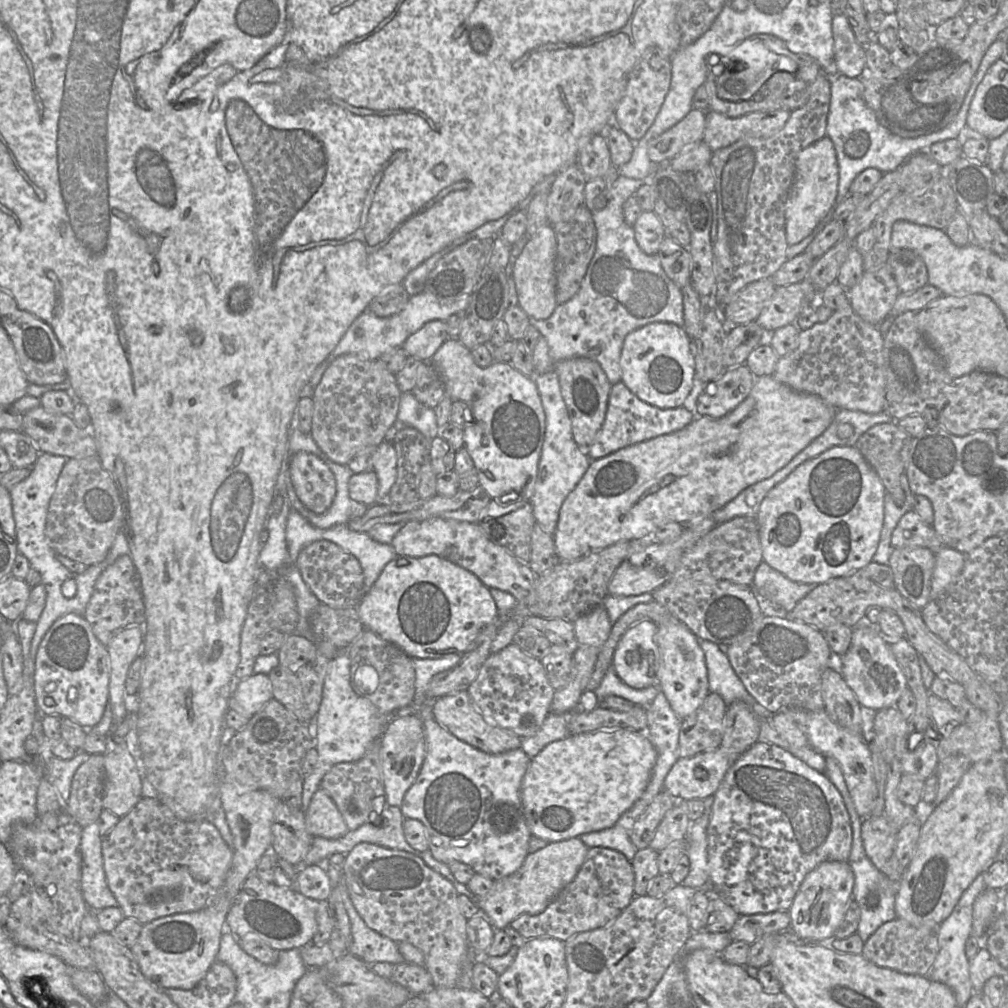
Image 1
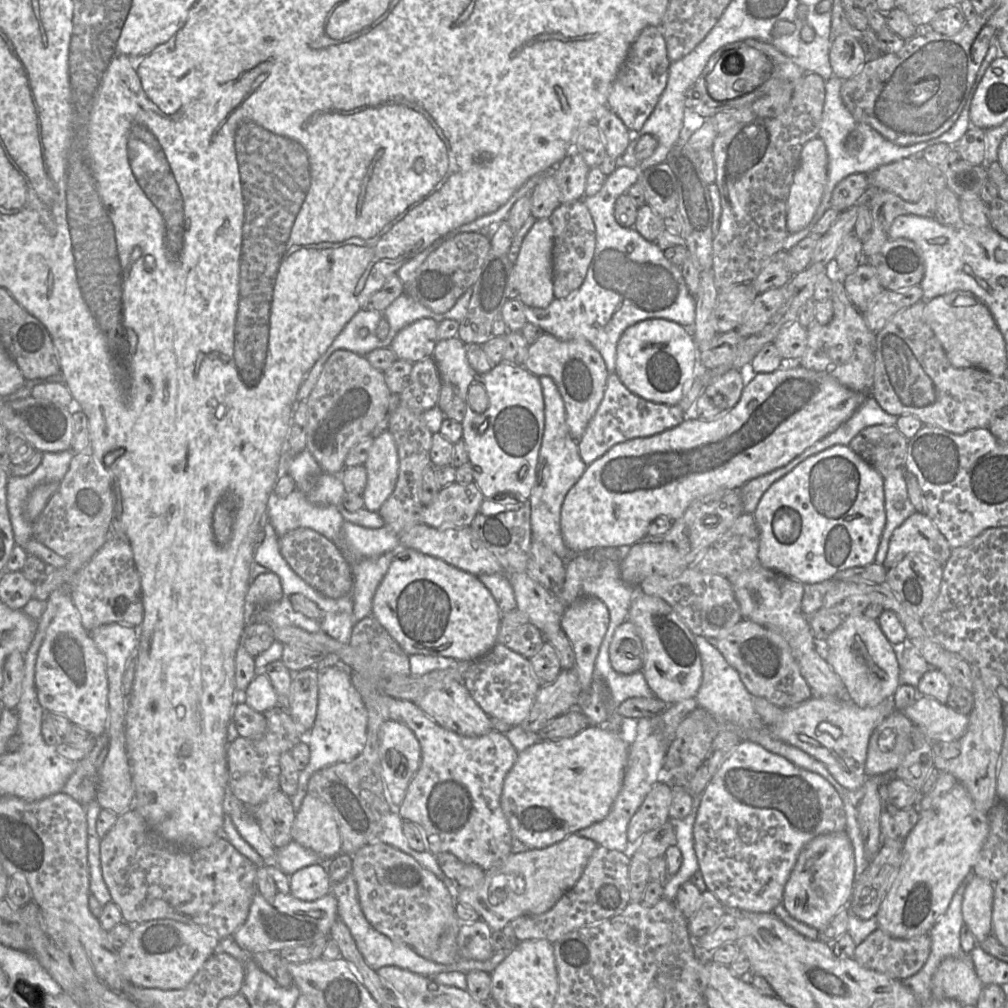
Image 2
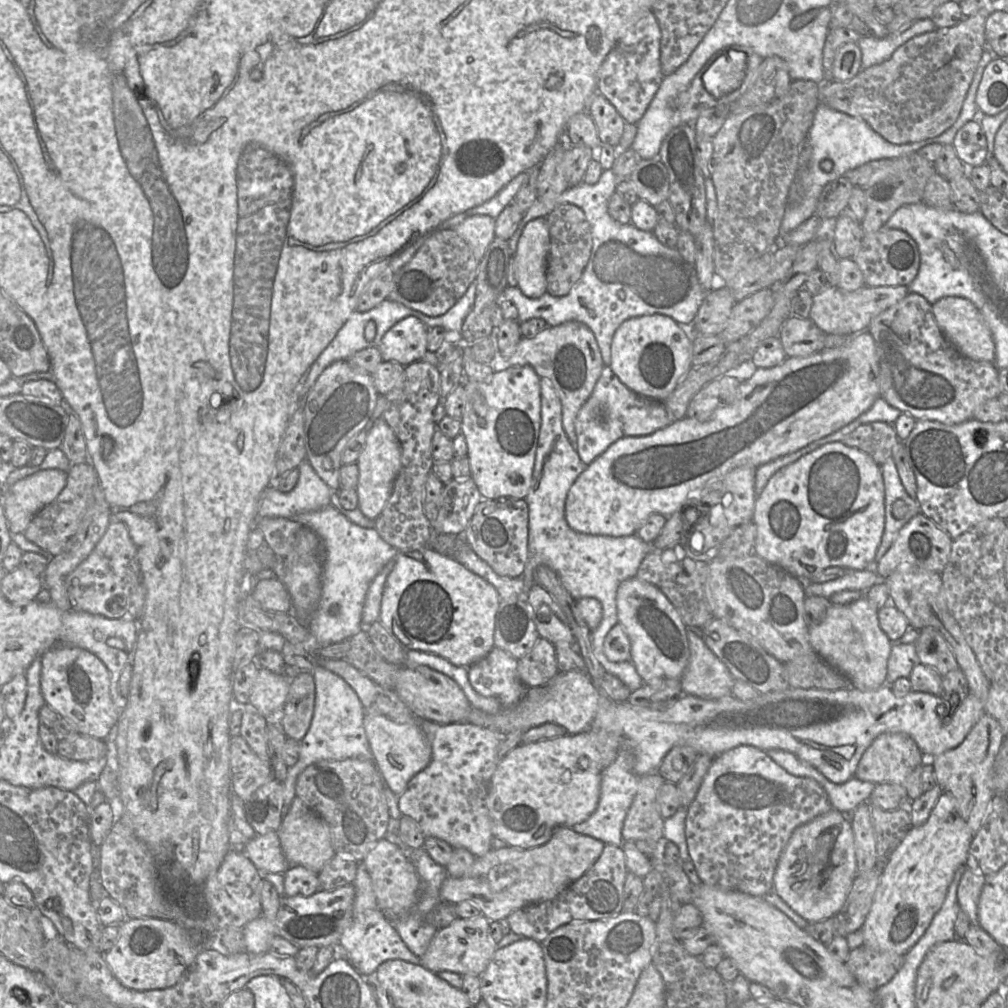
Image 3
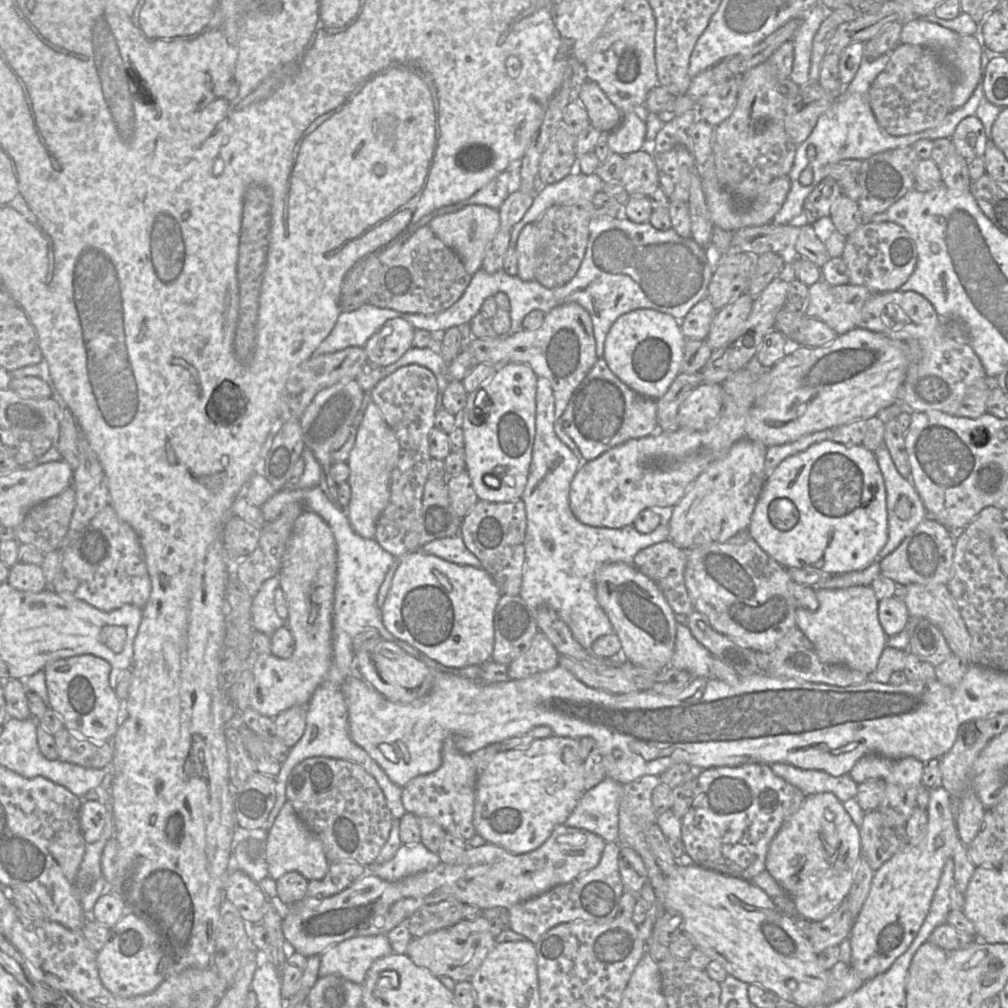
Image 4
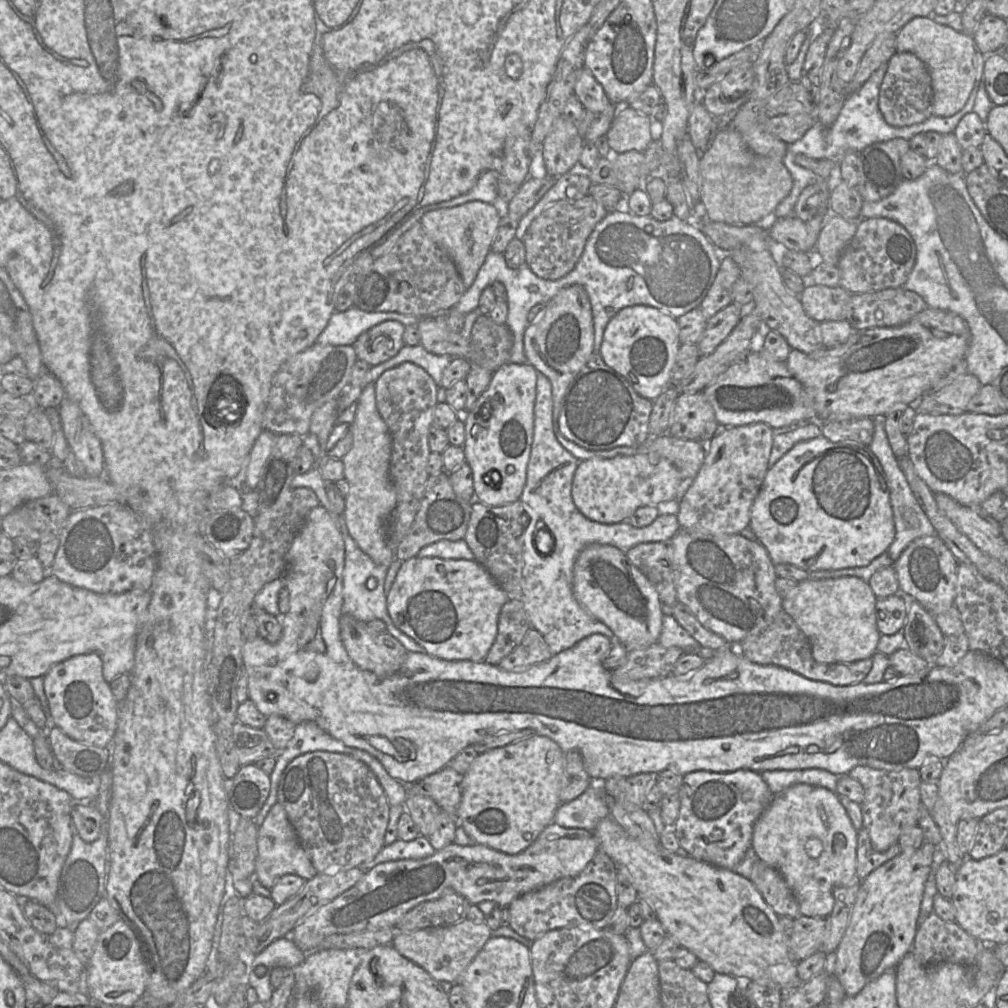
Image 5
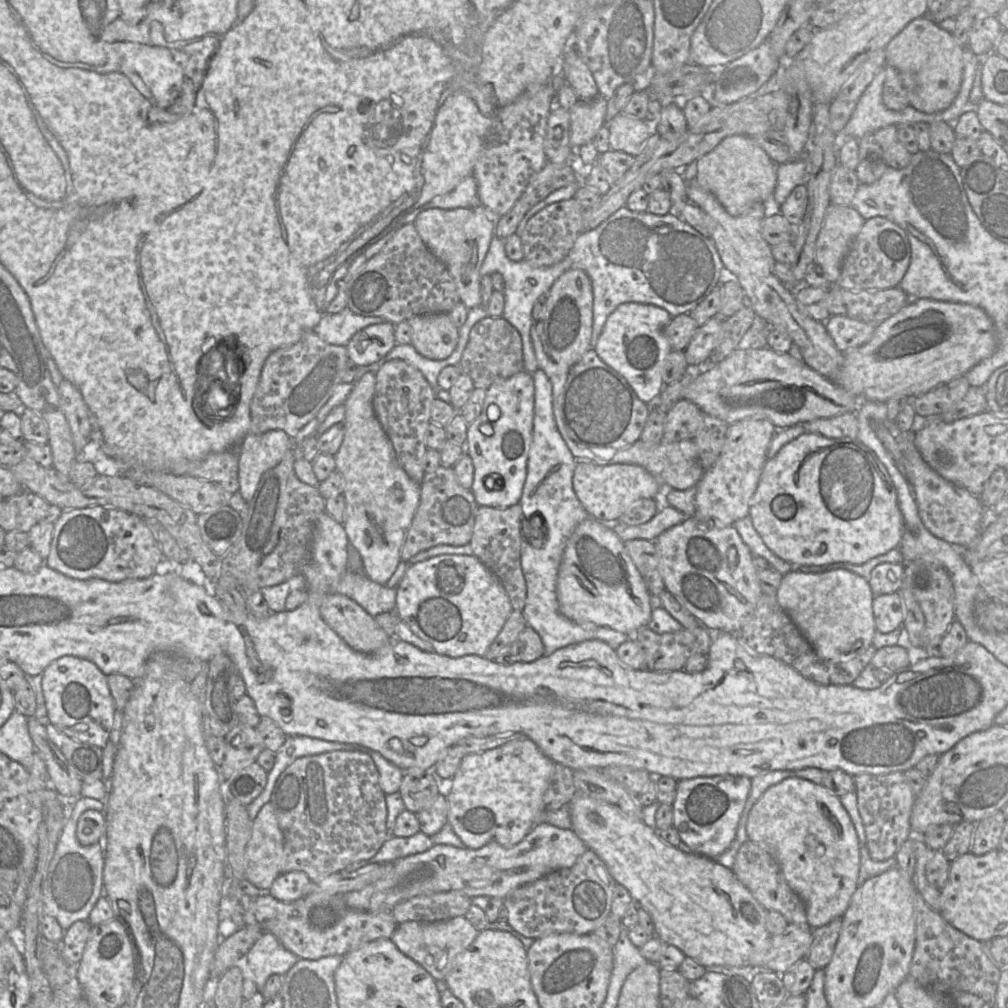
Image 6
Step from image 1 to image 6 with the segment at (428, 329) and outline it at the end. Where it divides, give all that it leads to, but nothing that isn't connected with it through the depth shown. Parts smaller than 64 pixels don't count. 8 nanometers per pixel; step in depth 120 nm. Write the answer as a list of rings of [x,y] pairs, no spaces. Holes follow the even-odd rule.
[[[383,322],[358,331],[345,347],[350,360],[367,366],[383,358],[395,345],[395,325]]]

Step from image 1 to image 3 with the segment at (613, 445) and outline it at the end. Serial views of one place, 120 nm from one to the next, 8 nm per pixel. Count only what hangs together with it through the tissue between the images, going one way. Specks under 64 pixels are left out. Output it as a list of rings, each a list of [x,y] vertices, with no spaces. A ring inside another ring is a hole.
[[[610,366],[603,367],[595,387],[575,419],[576,451],[587,466],[621,438],[645,436],[671,424],[664,401],[640,396],[624,385]]]

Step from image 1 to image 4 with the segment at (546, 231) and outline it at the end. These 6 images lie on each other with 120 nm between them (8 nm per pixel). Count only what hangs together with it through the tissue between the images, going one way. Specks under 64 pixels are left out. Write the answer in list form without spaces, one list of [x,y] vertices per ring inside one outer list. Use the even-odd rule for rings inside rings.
[[[534,222],[526,224],[520,232],[516,244],[517,276],[526,282],[535,280],[537,242],[537,224]]]

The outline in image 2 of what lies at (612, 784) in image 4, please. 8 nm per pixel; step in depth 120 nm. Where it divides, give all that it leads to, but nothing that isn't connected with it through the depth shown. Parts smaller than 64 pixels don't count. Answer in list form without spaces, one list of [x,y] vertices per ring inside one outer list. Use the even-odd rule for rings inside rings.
[[[661,717],[639,719],[637,737],[629,745],[628,761],[624,780],[608,815],[586,828],[582,828],[576,834],[595,841],[598,846],[621,851],[631,857],[633,848],[627,840],[627,829],[629,822],[639,809],[647,794],[655,782],[662,779],[663,766],[668,745],[665,737],[665,723]]]

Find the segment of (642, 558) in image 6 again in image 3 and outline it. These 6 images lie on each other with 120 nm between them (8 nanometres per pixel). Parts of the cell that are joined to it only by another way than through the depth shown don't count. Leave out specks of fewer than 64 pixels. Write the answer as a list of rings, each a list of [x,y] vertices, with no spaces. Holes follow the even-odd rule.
[[[678,544],[665,549],[653,548],[641,562],[637,578],[660,589],[688,628],[700,629],[714,618],[705,594],[708,574],[708,562],[689,557],[685,549]]]

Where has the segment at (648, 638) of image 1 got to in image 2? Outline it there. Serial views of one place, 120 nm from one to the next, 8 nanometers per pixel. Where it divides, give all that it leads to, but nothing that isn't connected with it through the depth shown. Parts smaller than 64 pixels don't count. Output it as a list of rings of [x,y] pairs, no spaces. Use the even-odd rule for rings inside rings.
[[[628,619],[615,630],[609,658],[613,669],[620,674],[632,674],[642,670],[644,646],[635,625]]]

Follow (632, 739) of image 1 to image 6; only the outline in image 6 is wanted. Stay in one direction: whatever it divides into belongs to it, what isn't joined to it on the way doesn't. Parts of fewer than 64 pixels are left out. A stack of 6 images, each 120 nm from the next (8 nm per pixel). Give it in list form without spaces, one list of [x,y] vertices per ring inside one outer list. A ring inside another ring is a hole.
[[[528,737],[509,741],[484,752],[467,753],[454,776],[439,781],[439,792],[448,800],[448,822],[466,847],[477,849],[493,841],[504,847],[513,847],[522,841],[534,826],[554,763]]]

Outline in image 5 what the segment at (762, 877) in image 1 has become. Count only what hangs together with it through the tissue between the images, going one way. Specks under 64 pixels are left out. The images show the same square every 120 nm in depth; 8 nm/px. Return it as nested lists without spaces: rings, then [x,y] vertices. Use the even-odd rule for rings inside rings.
[[[745,769],[690,772],[683,776],[679,795],[680,810],[673,831],[681,852],[731,870],[751,848],[753,826],[774,797],[761,773]]]

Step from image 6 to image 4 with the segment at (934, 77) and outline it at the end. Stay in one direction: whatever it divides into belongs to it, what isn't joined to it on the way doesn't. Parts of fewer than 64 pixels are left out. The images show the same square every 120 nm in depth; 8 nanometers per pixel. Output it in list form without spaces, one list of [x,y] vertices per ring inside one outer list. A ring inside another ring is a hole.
[[[917,18],[903,24],[900,43],[919,45],[937,52],[945,63],[954,67],[959,73],[959,80],[955,82],[953,89],[953,108],[957,109],[969,100],[980,77],[982,47],[976,35],[961,35],[938,24]]]

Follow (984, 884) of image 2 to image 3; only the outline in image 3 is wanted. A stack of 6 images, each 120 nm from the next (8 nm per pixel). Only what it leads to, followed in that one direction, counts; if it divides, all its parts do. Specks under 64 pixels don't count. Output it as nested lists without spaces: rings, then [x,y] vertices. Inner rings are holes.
[[[966,868],[958,885],[958,904],[973,925],[978,925],[978,901],[984,883],[985,876],[981,872]]]

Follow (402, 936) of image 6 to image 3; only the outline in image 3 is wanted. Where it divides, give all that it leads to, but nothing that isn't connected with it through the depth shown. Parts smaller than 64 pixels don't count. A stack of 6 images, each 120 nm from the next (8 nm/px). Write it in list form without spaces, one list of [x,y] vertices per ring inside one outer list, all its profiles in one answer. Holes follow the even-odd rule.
[[[483,914],[473,918],[457,918],[449,926],[439,929],[432,938],[420,965],[433,973],[455,972],[460,975],[479,976],[487,967],[496,951],[496,944],[490,939],[490,921]]]

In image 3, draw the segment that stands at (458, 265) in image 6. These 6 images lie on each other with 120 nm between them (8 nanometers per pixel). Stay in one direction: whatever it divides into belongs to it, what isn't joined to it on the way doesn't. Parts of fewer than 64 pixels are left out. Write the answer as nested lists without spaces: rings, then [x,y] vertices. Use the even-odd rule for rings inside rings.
[[[487,215],[471,216],[456,225],[454,231],[468,244],[474,257],[480,261],[496,237],[495,219]]]

